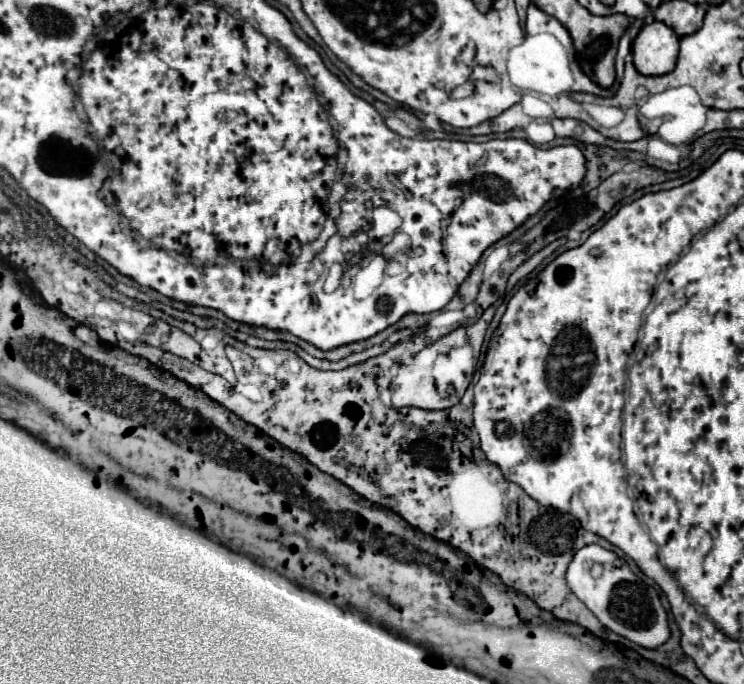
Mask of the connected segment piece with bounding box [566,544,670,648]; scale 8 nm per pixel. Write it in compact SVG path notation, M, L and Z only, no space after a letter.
M588 544L580 548L566 570L566 582L570 590L590 608L590 612L612 632L640 644L644 648L658 648L670 636L668 616L662 608L660 596L654 586L642 582L614 552Z

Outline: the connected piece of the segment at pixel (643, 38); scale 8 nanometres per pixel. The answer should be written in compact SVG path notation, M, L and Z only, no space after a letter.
M662 22L642 26L632 44L636 70L646 76L672 72L678 60L678 42L680 38L676 36L676 32Z

